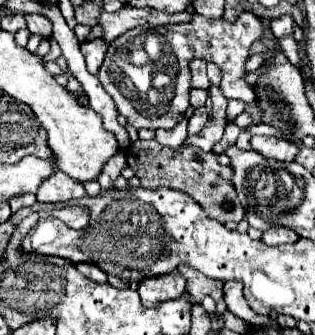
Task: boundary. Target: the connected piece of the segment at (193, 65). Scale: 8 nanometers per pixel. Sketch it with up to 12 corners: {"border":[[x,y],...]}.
{"border":[[193,59],[191,69],[191,87],[209,89],[207,79],[207,61]]}

